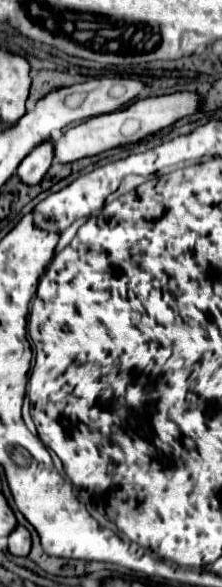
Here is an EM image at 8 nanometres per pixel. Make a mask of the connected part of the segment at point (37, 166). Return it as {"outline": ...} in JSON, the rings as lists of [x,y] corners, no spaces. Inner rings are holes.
{"outline":[[[43,140],[43,144],[39,144],[39,148],[35,148],[35,152],[31,152],[31,156],[23,160],[23,164],[19,164],[17,176],[25,184],[39,184],[45,172],[49,170],[51,160],[53,160],[53,140]]]}

